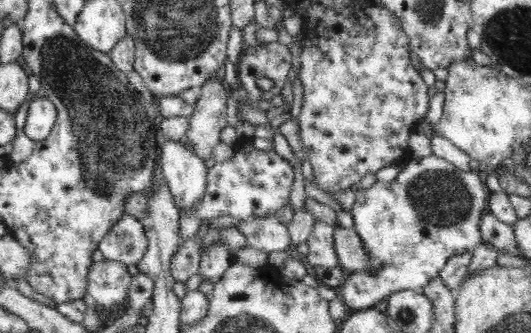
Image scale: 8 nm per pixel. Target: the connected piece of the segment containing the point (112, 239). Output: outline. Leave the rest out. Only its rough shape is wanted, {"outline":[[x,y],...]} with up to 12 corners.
{"outline":[[127,213],[98,242],[105,259],[141,262],[144,223]]}

